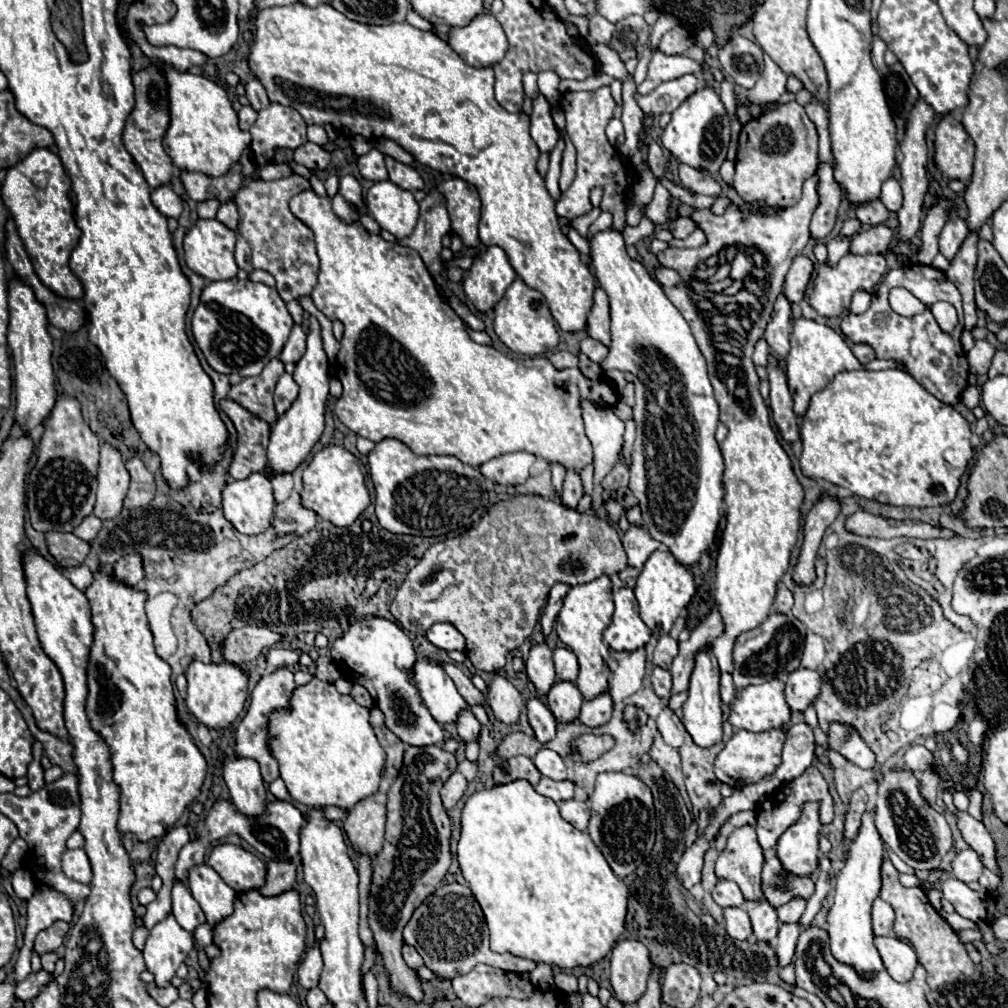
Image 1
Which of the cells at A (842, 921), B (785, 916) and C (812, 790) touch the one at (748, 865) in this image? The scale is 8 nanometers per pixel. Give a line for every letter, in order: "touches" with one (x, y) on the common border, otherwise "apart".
A: apart
B: apart
C: touches (758, 841)

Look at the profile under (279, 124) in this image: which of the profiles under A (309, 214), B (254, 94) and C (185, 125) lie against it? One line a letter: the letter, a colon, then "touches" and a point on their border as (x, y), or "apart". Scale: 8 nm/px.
A: apart
B: touches (264, 108)
C: touches (251, 138)

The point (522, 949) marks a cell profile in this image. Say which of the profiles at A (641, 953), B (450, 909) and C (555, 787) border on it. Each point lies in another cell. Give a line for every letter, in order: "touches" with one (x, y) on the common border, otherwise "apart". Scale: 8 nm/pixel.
A: touches (613, 947)
B: touches (488, 931)
C: touches (544, 796)

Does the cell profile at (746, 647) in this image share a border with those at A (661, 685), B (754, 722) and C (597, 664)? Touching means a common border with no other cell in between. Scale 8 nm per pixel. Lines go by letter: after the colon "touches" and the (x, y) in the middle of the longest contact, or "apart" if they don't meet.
A: apart
B: touches (756, 684)
C: apart

